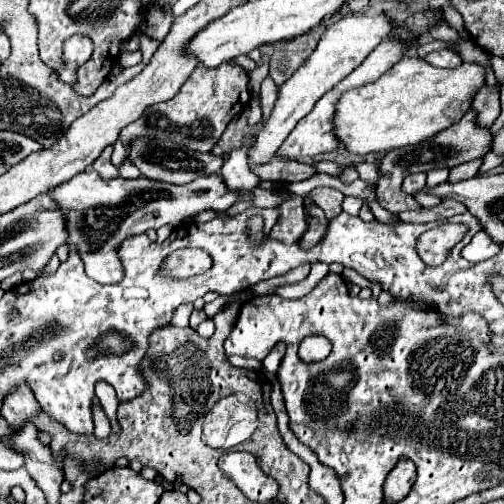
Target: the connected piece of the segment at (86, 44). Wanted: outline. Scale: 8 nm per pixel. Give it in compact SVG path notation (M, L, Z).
M71 35L63 41L63 69L57 69L61 80L73 85L76 81L76 72L79 66L89 59L93 52L93 43L87 35Z

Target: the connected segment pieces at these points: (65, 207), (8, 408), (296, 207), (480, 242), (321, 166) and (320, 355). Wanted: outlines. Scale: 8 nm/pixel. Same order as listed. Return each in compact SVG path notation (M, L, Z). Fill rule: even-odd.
M83 171L69 181L57 185L49 191L49 197L59 205L65 215L67 227L67 245L77 247L85 263L85 273L97 283L119 283L125 275L123 263L117 257L121 243L133 235L141 235L151 227L179 225L187 217L195 217L205 209L217 213L227 211L237 201L251 199L249 191L231 191L221 175L197 177L187 185L165 185L139 179L111 179L105 181L97 177L95 171Z
M21 383L17 385L5 399L3 399L3 405L1 405L1 413L3 417L9 421L9 425L17 427L21 425L23 421L31 419L31 415L39 413L39 405L37 405L37 399L33 397L33 391L29 389L27 383Z
M291 193L291 199L279 205L281 221L271 229L273 239L293 243L307 233L307 221L303 213L303 199Z
M481 231L475 233L471 243L461 249L461 257L471 261L471 263L485 261L485 259L489 259L489 257L493 257L497 253L499 253L499 245L493 245L493 241L489 241L489 235L485 235Z
M320 161L315 165L316 171L319 173L325 173L332 176L339 176L343 168L338 166L338 164L330 161Z
M309 335L305 337L298 349L299 358L305 363L323 361L331 353L331 341L323 335Z

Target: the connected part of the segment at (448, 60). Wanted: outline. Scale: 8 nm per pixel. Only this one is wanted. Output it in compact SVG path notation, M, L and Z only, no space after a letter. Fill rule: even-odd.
M443 49L443 51L433 51L429 55L425 55L425 61L431 63L433 67L441 67L441 69L455 69L459 67L463 61L455 51Z

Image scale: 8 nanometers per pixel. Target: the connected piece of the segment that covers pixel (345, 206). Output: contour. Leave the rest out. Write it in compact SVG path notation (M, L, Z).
M345 196L342 202L342 209L344 212L350 215L357 216L362 205L363 201L361 199L351 196Z

